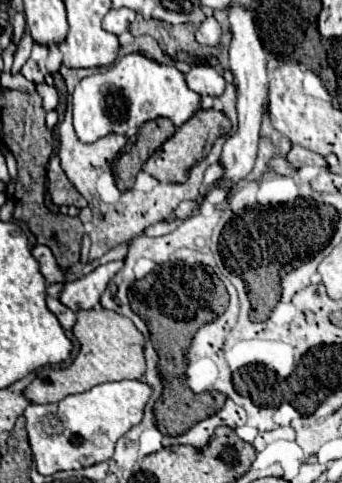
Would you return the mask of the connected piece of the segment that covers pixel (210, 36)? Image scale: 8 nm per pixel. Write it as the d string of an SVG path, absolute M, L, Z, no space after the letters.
M206 18L200 28L196 30L196 42L198 44L208 44L214 46L220 42L220 26L214 18Z

